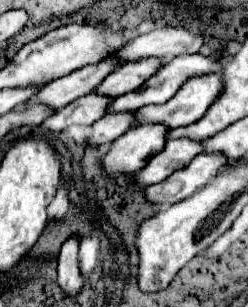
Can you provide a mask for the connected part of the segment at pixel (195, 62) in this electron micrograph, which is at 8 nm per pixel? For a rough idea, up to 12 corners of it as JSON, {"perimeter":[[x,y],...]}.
{"perimeter":[[184,54],[144,86],[116,96],[106,114],[170,100],[188,76],[214,72],[214,56]]}

